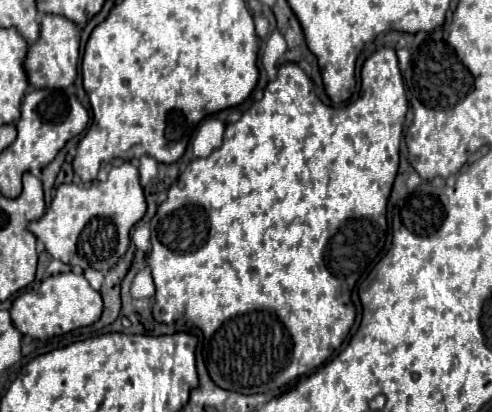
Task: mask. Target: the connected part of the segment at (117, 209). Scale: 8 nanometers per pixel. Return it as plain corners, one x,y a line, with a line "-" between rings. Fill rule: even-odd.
130,162
112,166
104,182
94,180
92,186
60,184
56,196
40,220
28,224
28,230
44,242
46,252
70,266
96,268
108,272
128,250
130,230
144,216
146,202
138,182
138,168

